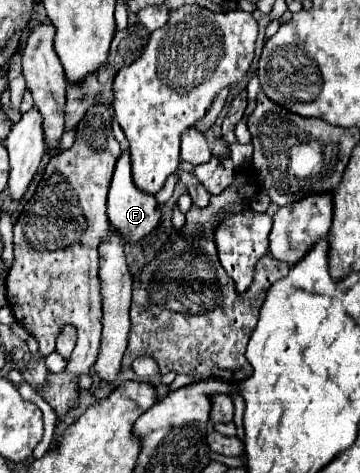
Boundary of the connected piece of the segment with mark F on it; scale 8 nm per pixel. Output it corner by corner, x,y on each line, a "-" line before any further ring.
121,154
121,158
115,166
115,174
113,174
109,198
107,198
107,218
109,218
111,228
115,232
119,232
127,244
137,244
139,240
149,236
153,232
153,228
159,228
159,224
161,224
161,206
157,204
155,196
143,194
131,180
129,154

